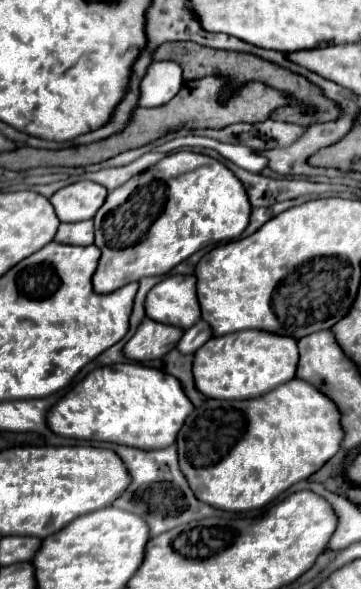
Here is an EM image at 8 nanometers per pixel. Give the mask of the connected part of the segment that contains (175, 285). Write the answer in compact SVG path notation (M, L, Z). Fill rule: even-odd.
M170 275L162 279L146 297L146 315L182 329L198 323L200 305L196 297L196 277Z

